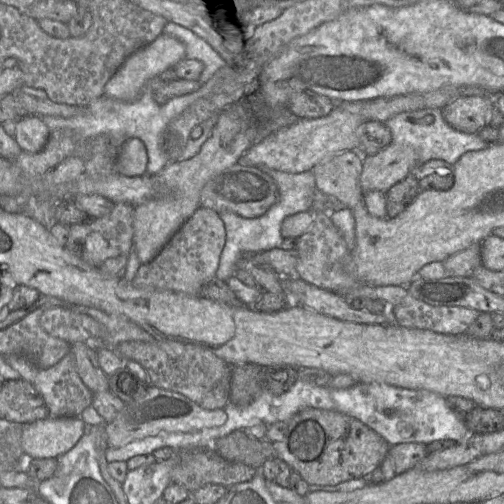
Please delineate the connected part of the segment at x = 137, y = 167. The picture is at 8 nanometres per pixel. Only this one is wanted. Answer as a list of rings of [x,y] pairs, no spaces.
[[[132,138],[124,142],[115,162],[115,172],[126,177],[139,177],[146,173],[147,152],[142,141]]]

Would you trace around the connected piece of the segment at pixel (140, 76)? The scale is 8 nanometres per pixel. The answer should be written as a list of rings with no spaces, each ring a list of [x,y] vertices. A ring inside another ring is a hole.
[[[162,33],[151,43],[131,54],[108,80],[104,87],[106,97],[120,101],[134,101],[142,93],[146,83],[154,76],[172,68],[185,57],[184,45],[177,39]]]

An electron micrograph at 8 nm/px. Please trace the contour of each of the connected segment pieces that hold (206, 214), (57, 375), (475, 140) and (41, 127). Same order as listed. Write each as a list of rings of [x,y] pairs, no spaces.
[[[200,206],[152,261],[140,265],[131,282],[138,289],[169,290],[199,296],[202,286],[215,278],[225,238],[225,227],[219,213]]]
[[[70,352],[55,365],[40,370],[32,384],[43,397],[49,417],[79,417],[92,404],[93,394],[79,376],[74,356]]]
[[[426,108],[422,110],[416,110],[411,112],[403,112],[395,115],[385,122],[392,134],[392,144],[403,144],[413,147],[419,156],[419,161],[416,167],[413,169],[412,174],[415,176],[415,170],[422,164],[432,160],[443,160],[450,165],[454,165],[458,159],[467,152],[478,151],[486,149],[491,144],[483,141],[477,133],[469,134],[455,130],[444,119],[441,109]]]
[[[29,114],[16,122],[14,140],[25,152],[36,153],[43,149],[50,129],[37,114]]]

